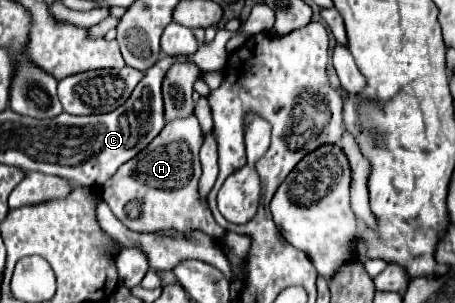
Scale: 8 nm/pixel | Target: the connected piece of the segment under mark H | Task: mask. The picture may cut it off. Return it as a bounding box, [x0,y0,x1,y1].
[102,116,224,242]

